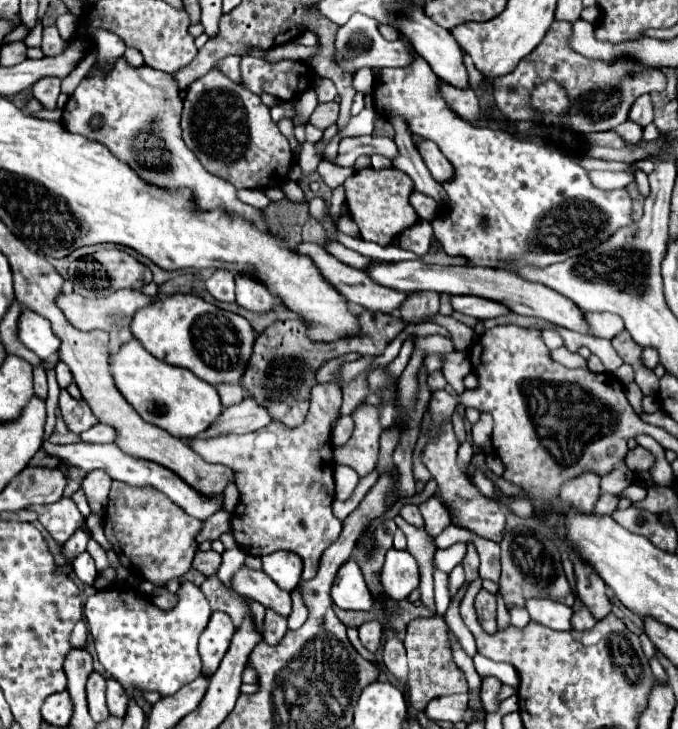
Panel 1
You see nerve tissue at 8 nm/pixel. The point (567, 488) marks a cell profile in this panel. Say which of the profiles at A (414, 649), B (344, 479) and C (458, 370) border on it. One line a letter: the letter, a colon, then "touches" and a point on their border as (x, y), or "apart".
A: apart
B: apart
C: apart

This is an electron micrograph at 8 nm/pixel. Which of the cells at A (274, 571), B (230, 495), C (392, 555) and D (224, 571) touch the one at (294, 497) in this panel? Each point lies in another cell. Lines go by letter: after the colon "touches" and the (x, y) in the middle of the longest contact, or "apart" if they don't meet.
A: touches (292, 552)
B: touches (238, 495)
C: apart
D: touches (242, 550)

